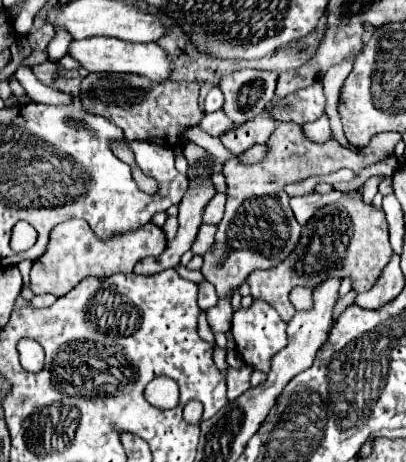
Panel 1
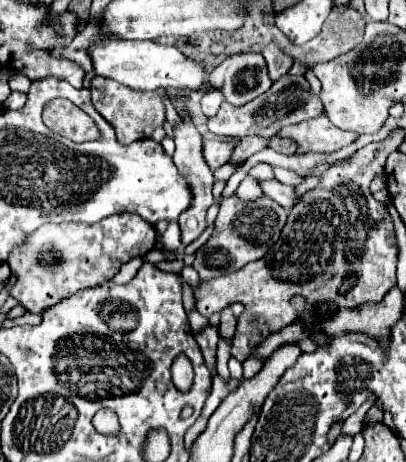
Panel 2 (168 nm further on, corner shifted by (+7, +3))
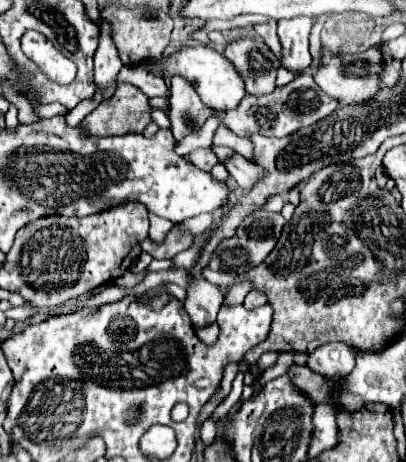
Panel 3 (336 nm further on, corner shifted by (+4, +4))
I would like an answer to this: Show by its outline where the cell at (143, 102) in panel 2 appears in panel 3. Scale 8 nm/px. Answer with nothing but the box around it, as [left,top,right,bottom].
[80,83,150,137]

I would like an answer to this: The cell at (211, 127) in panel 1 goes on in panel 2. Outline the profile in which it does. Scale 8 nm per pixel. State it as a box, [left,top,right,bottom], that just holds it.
[207,76,323,136]

